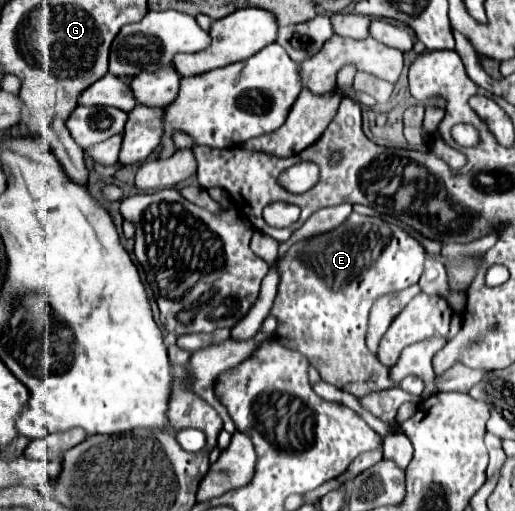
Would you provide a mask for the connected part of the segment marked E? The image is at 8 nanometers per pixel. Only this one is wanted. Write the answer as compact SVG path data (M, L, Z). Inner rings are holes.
M355 212L333 232L295 244L277 262L281 284L271 312L279 322L277 340L303 352L325 382L357 398L399 386L365 344L369 310L377 298L417 284L425 258L425 248L411 234ZM307 342L315 346L309 350Z

